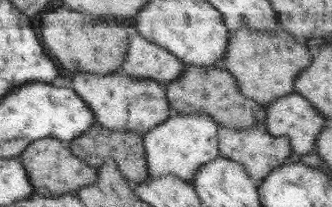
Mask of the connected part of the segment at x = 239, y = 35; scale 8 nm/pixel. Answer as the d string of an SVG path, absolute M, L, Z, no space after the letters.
M264 29L231 30L225 56L217 62L217 67L226 70L237 80L241 93L259 104L269 104L273 99L294 93L295 79L313 62L313 55L301 43L297 43L285 31L265 31Z

